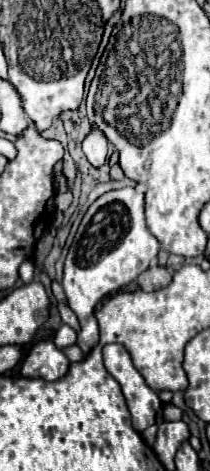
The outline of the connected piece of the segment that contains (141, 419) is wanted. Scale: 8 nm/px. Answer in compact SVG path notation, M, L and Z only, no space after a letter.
M109 343L103 349L103 357L105 357L107 371L119 381L119 385L123 389L123 395L125 395L129 411L131 411L133 427L139 433L145 431L149 425L155 423L155 417L157 417L157 413L163 407L161 401L159 401L159 397L157 397L157 393L153 393L145 385L143 377L133 367L131 357L125 351L123 345Z

